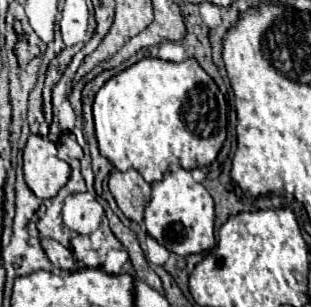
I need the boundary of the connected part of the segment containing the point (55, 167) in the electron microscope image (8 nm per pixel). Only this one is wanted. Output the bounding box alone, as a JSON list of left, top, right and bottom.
[24,134,70,198]

